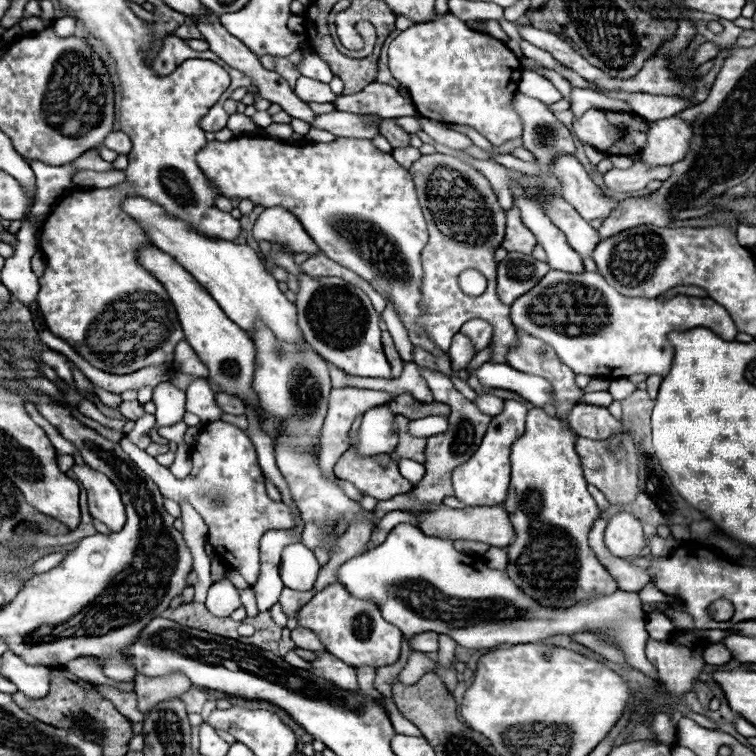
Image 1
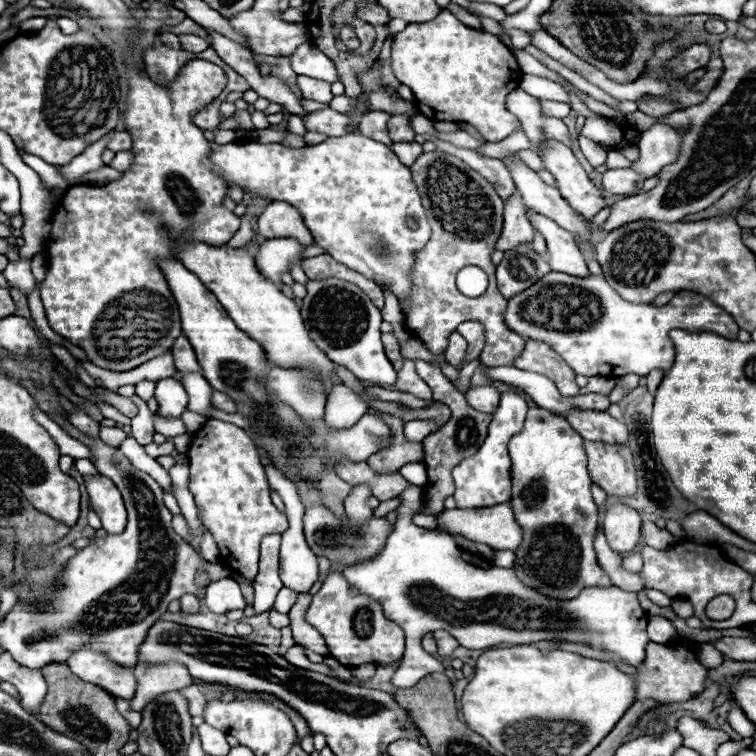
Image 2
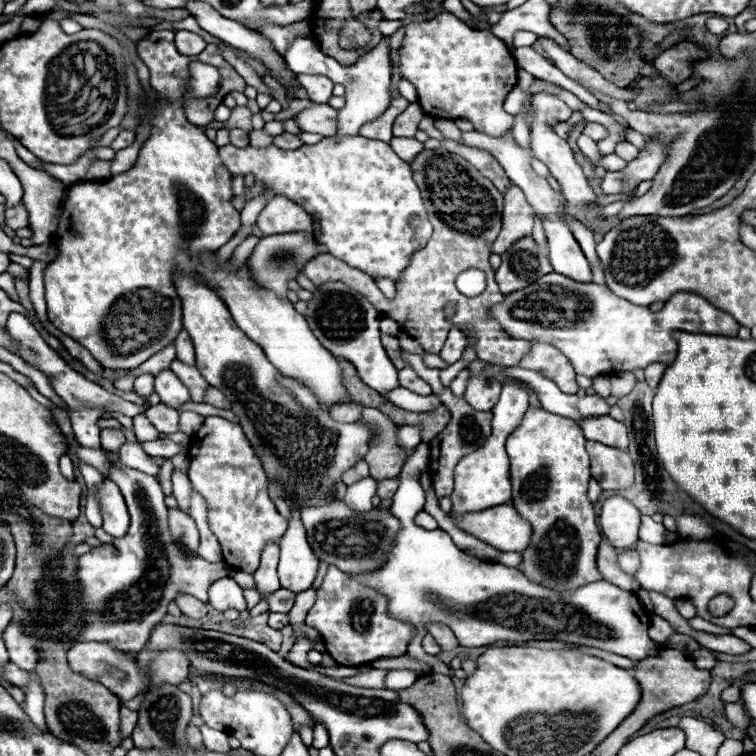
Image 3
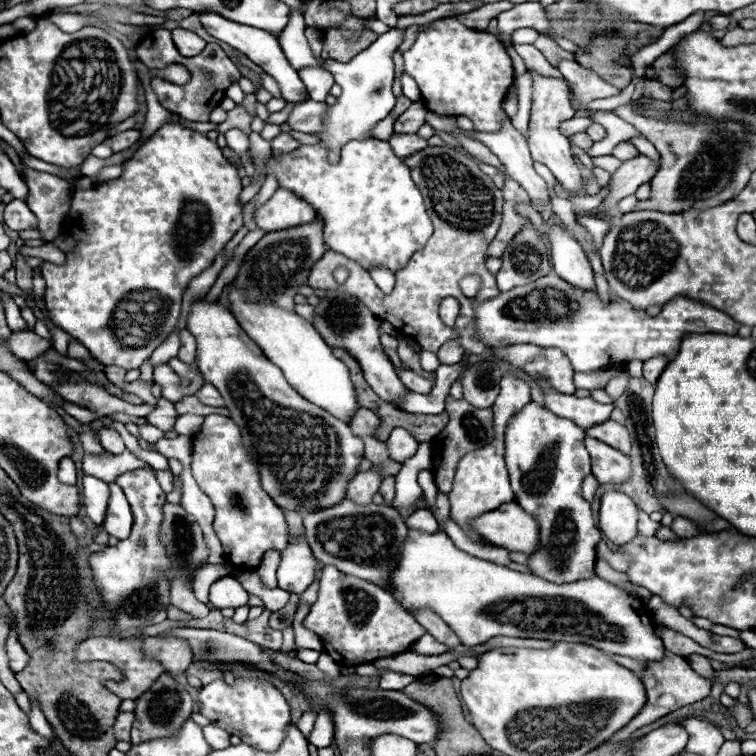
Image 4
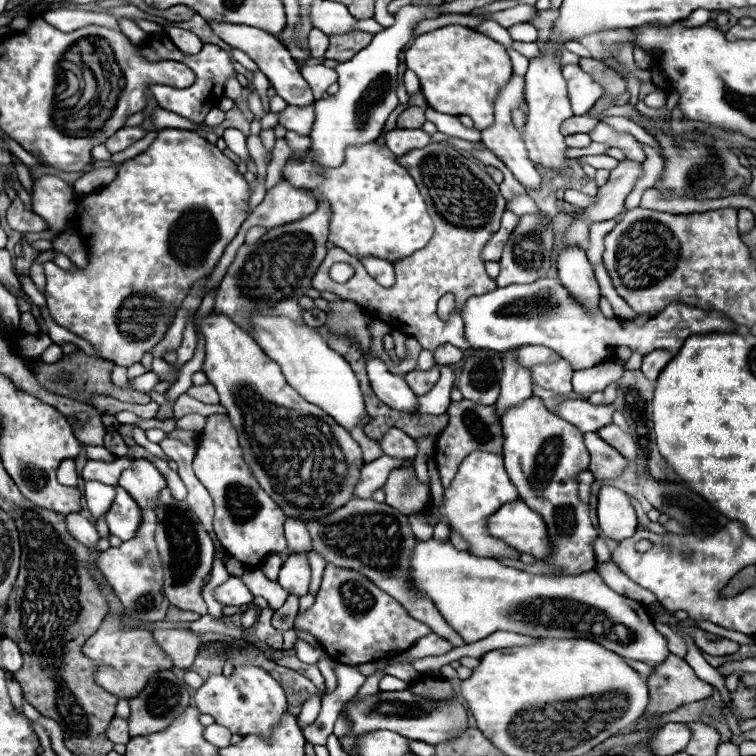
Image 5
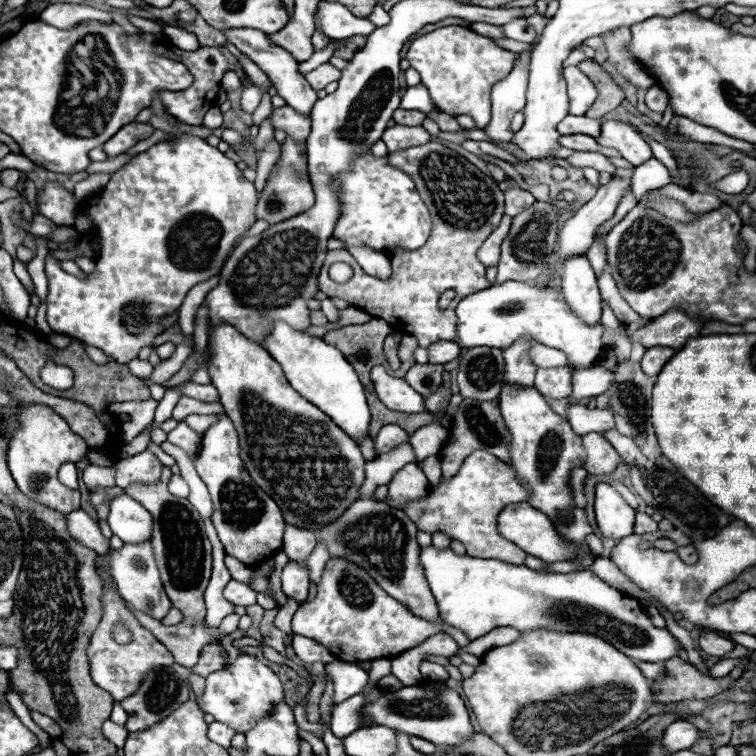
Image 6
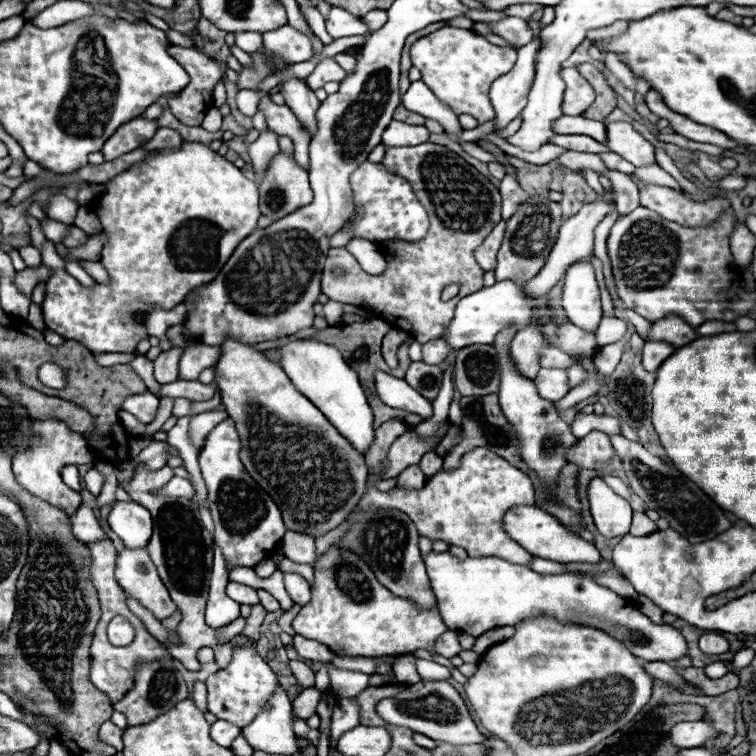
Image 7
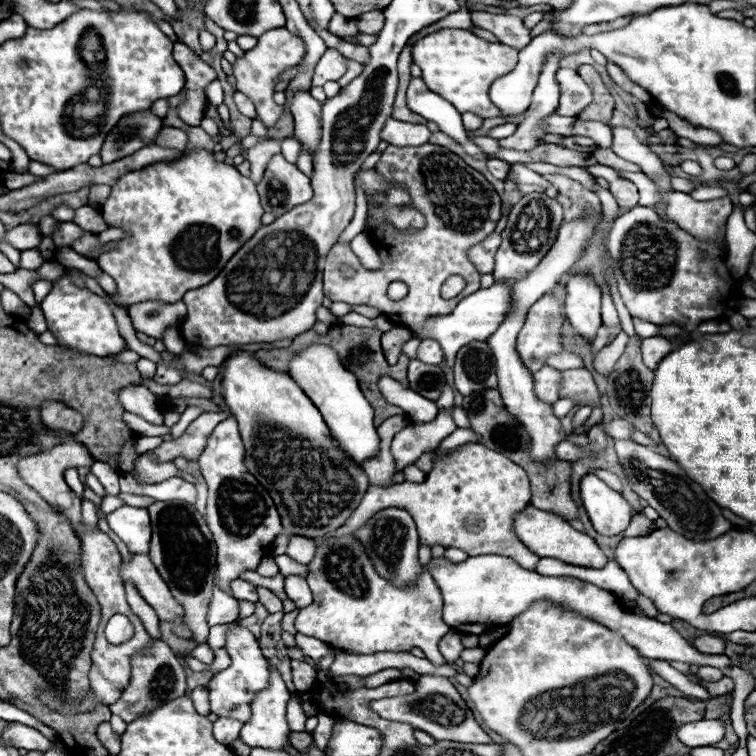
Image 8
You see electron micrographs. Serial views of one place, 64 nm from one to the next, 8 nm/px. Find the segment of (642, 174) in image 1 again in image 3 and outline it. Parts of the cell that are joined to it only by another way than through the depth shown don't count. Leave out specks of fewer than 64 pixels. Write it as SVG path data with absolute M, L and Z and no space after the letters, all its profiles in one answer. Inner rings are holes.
M606 172L602 180L602 192L604 194L622 194L624 188L624 174L622 172Z

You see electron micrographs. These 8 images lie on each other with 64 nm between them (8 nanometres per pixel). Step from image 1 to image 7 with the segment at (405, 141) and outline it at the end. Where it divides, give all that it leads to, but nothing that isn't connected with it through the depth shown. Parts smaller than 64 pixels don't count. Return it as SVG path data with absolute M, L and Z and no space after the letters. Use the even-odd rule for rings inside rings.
M400 104L400 106L396 108L396 112L394 112L394 120L406 122L406 124L424 125L426 119L424 116L420 116L420 114L406 110L406 108Z

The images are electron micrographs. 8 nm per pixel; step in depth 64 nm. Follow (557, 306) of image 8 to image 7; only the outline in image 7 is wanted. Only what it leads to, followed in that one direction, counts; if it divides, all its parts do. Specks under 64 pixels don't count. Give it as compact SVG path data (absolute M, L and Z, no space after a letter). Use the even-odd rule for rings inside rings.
M538 324L528 326L514 336L514 340L510 344L510 358L520 376L524 376L528 380L536 378L536 372L540 370L538 354L540 354L540 348L544 348L544 346L550 346L550 344L542 336Z

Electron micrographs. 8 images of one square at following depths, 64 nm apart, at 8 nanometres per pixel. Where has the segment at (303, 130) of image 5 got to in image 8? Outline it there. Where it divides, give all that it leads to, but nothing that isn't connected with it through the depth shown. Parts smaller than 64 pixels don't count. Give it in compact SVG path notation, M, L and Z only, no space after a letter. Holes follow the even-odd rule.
M276 28L276 30L264 32L258 38L258 46L254 50L248 50L242 58L236 60L234 64L236 89L248 94L254 100L256 112L266 126L272 128L284 116L284 106L278 106L272 98L274 96L274 68L296 66L302 62L304 56L306 56L306 44L298 36L288 32L286 28ZM306 146L300 148L300 156L298 156L298 160L296 160L296 166L298 166L306 176L312 176L312 156L308 154Z

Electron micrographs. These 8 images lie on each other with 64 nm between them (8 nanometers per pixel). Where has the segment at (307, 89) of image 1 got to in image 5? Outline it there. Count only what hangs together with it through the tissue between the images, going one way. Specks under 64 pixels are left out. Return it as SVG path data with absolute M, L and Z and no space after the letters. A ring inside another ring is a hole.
M316 64L316 66L302 66L300 72L302 72L304 80L308 82L308 86L310 86L315 100L320 100L322 94L328 90L328 86L336 82L336 72L334 72L332 68L322 66L322 64Z

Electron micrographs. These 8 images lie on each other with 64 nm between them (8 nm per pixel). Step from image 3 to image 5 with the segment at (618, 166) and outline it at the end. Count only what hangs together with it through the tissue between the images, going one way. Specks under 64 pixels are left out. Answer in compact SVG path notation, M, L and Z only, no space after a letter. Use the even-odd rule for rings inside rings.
M598 154L598 156L582 156L582 158L578 158L578 160L580 160L580 162L588 162L588 164L594 166L594 168L604 168L604 170L612 170L612 168L616 168L616 164L618 164L616 158L606 156L606 154Z

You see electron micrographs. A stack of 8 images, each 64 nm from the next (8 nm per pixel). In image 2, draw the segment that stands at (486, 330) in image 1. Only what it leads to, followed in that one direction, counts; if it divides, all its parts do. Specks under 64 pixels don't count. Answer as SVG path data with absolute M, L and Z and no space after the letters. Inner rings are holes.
M468 321L458 326L458 332L468 340L468 354L466 354L466 360L462 362L462 366L464 366L466 362L480 356L482 348L484 348L484 327L477 321Z

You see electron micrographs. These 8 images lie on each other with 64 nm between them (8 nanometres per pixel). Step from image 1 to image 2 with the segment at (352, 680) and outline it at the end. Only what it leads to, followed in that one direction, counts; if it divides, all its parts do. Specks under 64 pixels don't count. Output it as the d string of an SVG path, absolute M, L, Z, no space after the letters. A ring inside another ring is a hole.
M326 656L324 658L324 664L332 670L332 678L336 678L336 680L340 680L340 682L346 682L346 684L350 684L350 680L352 680L352 672L350 672L350 668L348 666L344 666L344 664L340 664L338 660L334 660L334 658L330 658L330 656Z

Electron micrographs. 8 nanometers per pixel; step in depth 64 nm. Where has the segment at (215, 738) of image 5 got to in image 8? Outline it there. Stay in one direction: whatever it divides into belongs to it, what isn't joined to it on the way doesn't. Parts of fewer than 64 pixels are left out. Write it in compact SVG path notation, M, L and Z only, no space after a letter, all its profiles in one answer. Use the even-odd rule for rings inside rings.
M218 718L214 722L214 738L220 742L220 744L230 744L234 742L238 736L240 736L240 728L242 728L242 722L238 720L228 720L228 718Z

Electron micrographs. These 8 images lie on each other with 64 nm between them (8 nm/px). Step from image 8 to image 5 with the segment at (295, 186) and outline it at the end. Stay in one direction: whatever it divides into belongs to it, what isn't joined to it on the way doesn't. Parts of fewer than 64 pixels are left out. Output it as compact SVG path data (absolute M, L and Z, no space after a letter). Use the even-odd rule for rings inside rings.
M288 132L288 134L286 134L286 140L288 140L288 144L292 146L292 154L298 154L298 152L308 150L308 148L312 146L310 136L300 136L300 134L296 134L296 132ZM280 180L260 202L254 214L248 218L250 226L264 226L276 228L296 220L310 216L316 210L316 200L308 196L304 190L292 188L288 182Z

